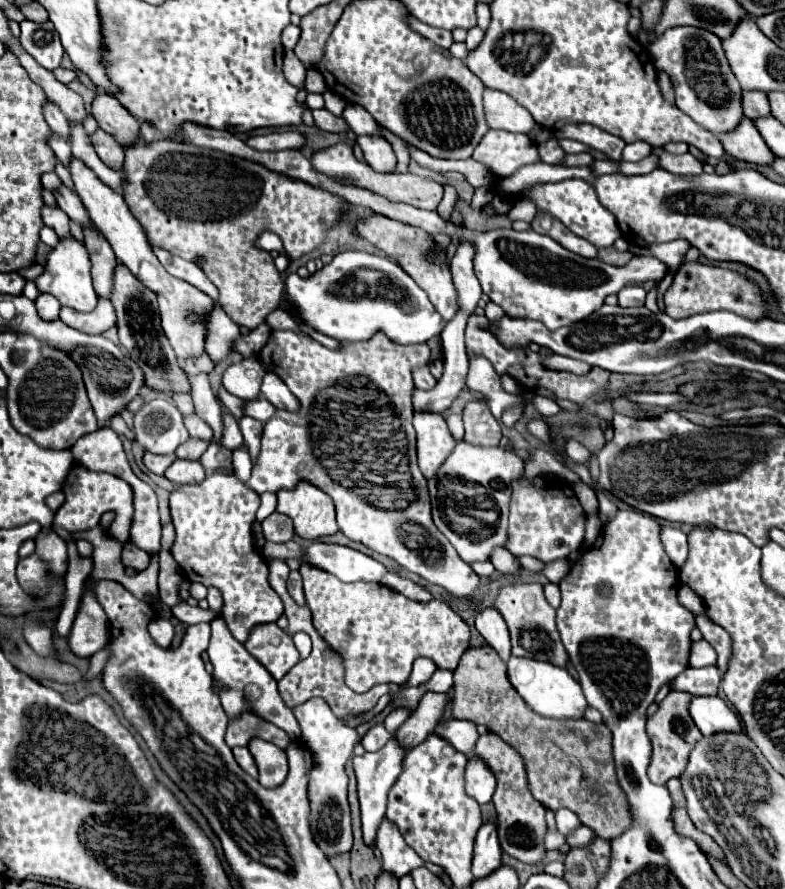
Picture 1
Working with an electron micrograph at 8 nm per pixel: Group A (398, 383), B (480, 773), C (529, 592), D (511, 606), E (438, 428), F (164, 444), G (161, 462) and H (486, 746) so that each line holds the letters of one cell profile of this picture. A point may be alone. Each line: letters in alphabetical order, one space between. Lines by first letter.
A
B
C D
E
F
G
H

